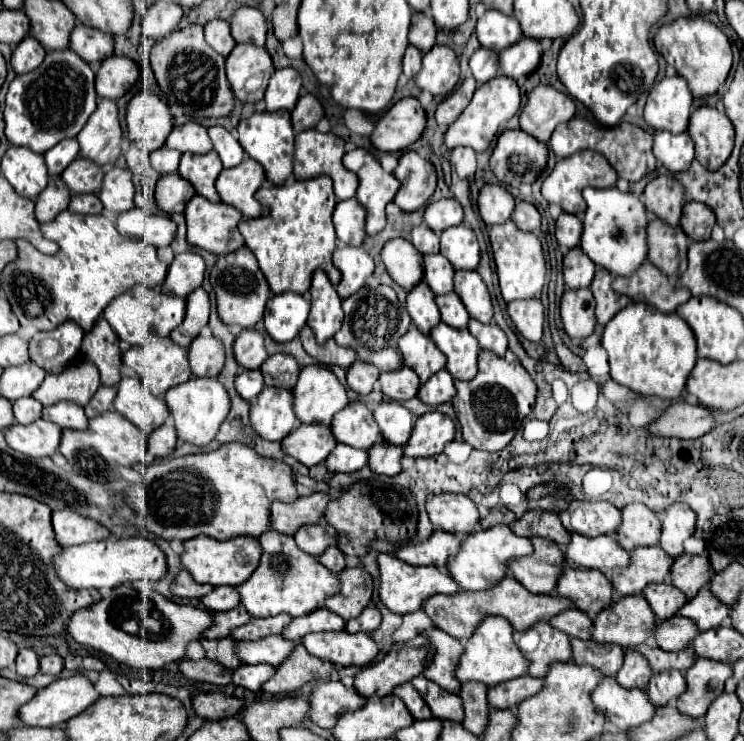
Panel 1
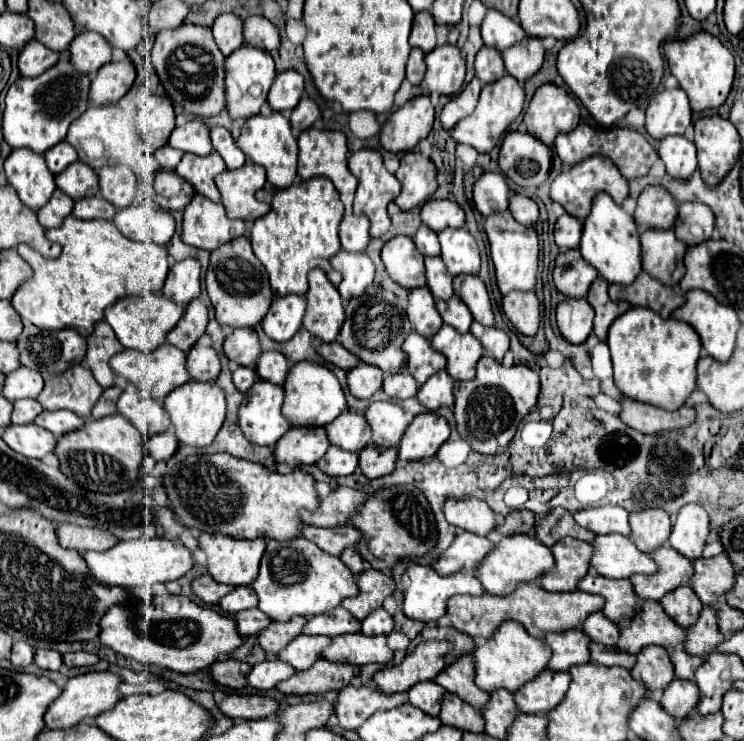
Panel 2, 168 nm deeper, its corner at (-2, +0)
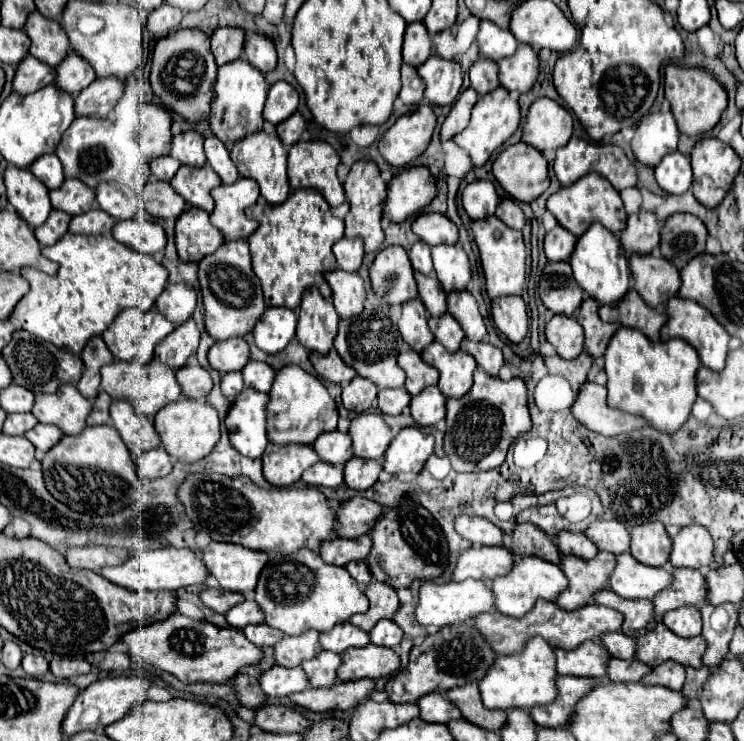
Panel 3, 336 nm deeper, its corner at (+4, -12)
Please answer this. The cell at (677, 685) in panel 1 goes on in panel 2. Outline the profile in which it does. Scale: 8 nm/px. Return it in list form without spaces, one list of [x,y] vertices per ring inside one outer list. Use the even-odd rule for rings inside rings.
[[[675,678],[665,688],[663,698],[661,698],[661,706],[675,720],[681,720],[681,718],[685,718],[697,706],[697,700],[699,700],[699,688],[697,688],[697,684],[691,682],[691,680],[679,680],[679,678]]]

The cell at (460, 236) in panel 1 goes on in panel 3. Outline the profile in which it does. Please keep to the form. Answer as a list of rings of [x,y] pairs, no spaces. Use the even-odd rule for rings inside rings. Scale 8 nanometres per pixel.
[[[439,244],[431,248],[433,252],[433,266],[437,272],[437,278],[445,292],[453,290],[465,290],[471,280],[471,264],[465,254],[465,250],[455,244]]]

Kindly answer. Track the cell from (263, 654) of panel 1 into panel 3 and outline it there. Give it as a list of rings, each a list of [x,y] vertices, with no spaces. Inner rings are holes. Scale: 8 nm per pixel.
[[[323,650],[315,660],[307,660],[301,666],[307,672],[313,688],[331,688],[337,684],[337,668],[341,662],[343,658],[339,654]]]

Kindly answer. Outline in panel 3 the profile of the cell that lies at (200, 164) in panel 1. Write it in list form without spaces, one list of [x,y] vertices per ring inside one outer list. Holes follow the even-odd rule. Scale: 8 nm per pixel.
[[[209,164],[201,168],[181,166],[175,178],[171,180],[175,192],[179,192],[179,196],[183,196],[187,204],[203,208],[205,212],[213,212],[213,198],[209,192],[219,184],[221,180]]]

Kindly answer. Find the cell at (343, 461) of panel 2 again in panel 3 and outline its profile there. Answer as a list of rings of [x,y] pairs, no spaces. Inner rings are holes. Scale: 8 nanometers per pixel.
[[[317,462],[307,472],[303,472],[301,480],[307,486],[329,486],[337,488],[343,482],[343,466],[333,466],[327,462]]]

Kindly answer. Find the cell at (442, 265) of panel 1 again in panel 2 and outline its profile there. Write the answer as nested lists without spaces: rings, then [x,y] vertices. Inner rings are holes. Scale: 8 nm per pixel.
[[[439,256],[425,258],[425,276],[427,276],[427,286],[435,298],[449,300],[453,296],[453,286],[451,286],[453,276],[449,274],[447,266]]]

